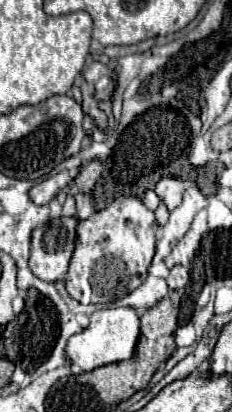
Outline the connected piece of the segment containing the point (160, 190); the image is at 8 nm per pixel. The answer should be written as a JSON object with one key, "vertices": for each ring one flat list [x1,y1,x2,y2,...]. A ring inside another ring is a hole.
{"vertices":[[161,178,155,184,155,194,167,206,169,212,181,204,183,192,185,192,185,184,181,180,177,180,177,178]]}

